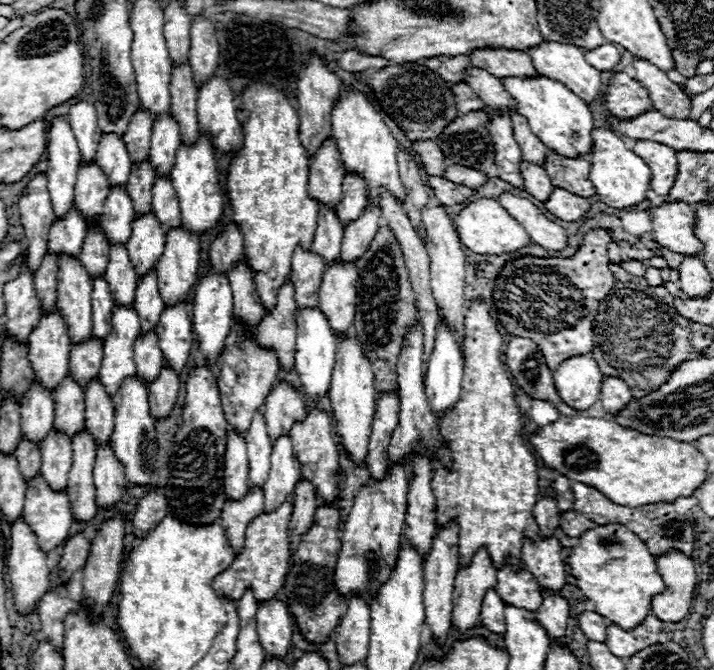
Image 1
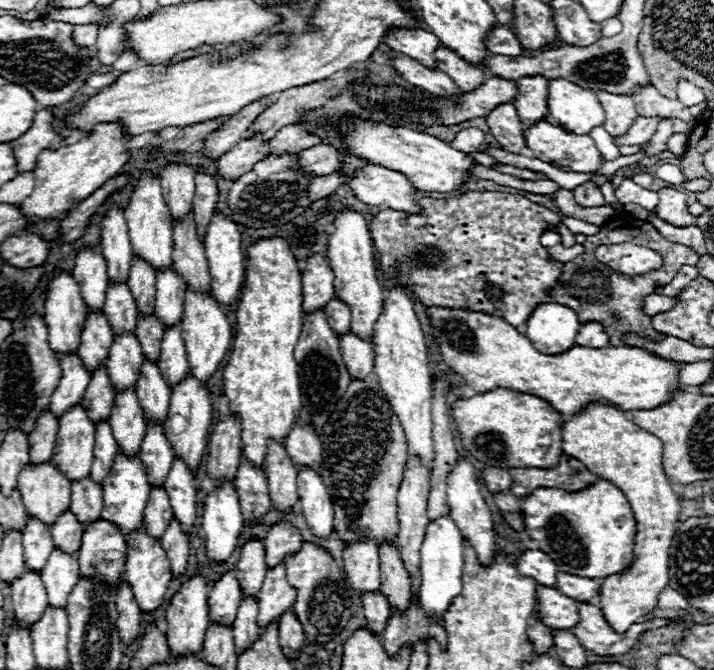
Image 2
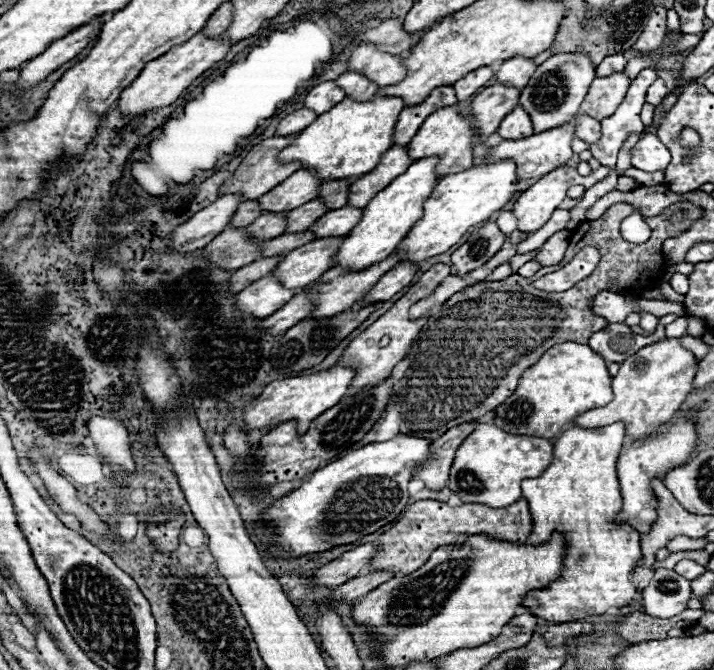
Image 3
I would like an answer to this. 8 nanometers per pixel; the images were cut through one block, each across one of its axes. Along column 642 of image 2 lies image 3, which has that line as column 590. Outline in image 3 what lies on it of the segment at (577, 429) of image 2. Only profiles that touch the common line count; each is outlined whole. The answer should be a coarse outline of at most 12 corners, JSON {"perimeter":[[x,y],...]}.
{"perimeter":[[624,424],[570,428],[522,480],[526,544],[566,540],[522,606],[552,622],[626,606],[640,534],[618,522]]}

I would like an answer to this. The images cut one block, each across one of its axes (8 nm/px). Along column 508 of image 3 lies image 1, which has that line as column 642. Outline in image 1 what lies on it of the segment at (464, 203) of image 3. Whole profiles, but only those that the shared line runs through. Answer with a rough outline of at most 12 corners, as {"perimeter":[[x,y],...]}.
{"perimeter":[[594,128],[590,180],[612,208],[640,204],[650,168]]}

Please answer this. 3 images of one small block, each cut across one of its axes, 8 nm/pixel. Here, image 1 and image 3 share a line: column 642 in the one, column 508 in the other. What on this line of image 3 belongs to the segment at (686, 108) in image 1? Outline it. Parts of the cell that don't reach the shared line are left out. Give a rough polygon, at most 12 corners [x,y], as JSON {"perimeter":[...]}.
{"perimeter":[[516,56],[496,72],[500,84],[522,90],[534,74],[532,58]]}

